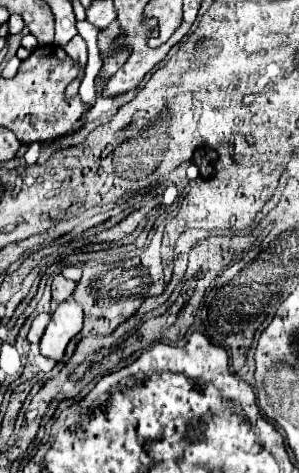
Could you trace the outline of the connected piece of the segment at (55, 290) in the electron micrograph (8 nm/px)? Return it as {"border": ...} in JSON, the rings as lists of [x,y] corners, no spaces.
{"border":[[[56,275],[52,281],[52,299],[58,303],[70,299],[70,295],[74,293],[74,287],[76,287],[74,281],[64,279],[64,275]]]}

